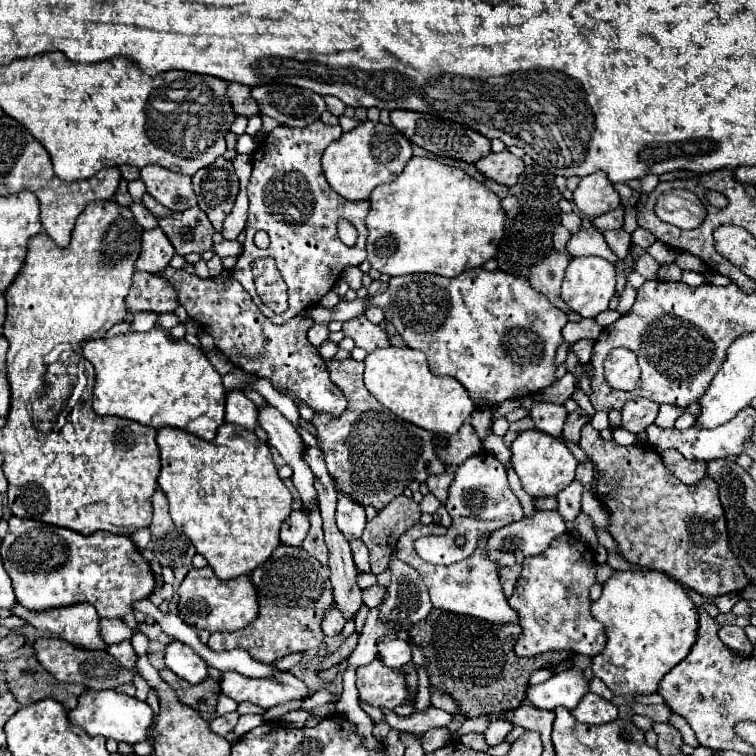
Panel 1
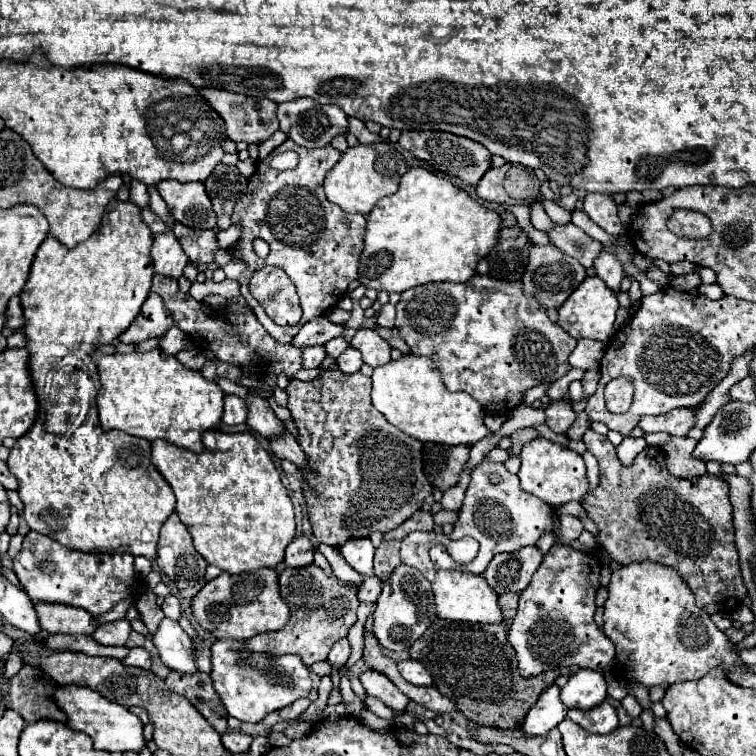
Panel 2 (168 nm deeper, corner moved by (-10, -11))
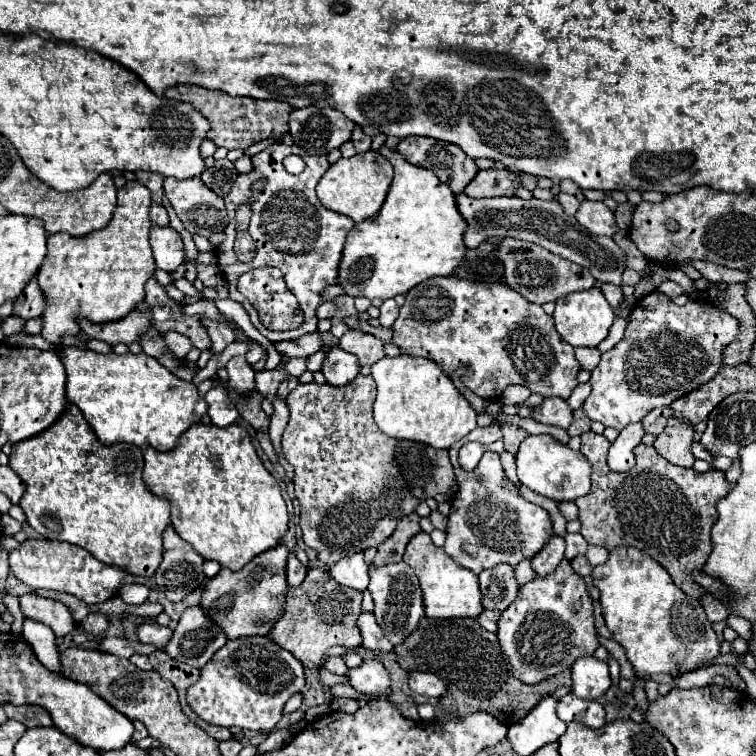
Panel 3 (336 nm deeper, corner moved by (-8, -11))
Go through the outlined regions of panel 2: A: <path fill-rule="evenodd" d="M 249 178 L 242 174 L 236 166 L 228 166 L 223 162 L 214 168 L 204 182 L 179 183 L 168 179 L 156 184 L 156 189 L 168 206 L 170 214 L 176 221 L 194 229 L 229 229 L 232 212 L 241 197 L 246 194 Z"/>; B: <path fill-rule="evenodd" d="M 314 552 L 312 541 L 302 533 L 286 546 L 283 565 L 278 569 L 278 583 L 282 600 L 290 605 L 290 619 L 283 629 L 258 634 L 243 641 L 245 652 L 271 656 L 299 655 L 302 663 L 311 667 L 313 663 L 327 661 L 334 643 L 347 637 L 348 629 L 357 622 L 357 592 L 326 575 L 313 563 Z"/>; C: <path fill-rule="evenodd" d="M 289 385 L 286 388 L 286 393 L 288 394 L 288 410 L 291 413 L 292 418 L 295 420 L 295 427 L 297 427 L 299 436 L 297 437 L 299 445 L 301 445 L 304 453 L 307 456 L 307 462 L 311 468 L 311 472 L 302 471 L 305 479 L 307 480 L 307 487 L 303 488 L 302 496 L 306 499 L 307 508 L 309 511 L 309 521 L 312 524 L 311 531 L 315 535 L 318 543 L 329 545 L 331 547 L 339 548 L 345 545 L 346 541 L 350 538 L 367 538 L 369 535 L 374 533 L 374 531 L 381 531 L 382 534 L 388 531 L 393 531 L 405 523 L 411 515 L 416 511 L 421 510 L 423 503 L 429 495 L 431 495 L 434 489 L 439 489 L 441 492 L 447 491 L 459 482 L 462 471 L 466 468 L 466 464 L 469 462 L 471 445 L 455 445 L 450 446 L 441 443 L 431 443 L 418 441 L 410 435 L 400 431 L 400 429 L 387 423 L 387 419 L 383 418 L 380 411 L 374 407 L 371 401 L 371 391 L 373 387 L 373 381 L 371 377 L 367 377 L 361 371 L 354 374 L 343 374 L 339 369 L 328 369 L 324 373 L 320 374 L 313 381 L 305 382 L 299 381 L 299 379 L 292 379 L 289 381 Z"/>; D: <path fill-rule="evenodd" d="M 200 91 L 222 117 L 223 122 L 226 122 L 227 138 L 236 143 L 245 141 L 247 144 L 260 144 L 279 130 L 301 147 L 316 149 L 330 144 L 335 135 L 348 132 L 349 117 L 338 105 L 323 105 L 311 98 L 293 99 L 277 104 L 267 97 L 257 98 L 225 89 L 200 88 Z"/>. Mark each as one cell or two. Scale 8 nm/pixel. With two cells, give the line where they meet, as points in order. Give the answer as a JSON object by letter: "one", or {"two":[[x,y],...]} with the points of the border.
{"A":{"two":[[203,182],[205,193],[216,215],[217,229]]},"B":{"two":[[312,563],[297,567],[283,565]]},"C":{"two":[[424,444],[422,447],[422,470],[434,488]]},"D":{"two":[[278,104],[275,108],[275,114],[279,129]]}}

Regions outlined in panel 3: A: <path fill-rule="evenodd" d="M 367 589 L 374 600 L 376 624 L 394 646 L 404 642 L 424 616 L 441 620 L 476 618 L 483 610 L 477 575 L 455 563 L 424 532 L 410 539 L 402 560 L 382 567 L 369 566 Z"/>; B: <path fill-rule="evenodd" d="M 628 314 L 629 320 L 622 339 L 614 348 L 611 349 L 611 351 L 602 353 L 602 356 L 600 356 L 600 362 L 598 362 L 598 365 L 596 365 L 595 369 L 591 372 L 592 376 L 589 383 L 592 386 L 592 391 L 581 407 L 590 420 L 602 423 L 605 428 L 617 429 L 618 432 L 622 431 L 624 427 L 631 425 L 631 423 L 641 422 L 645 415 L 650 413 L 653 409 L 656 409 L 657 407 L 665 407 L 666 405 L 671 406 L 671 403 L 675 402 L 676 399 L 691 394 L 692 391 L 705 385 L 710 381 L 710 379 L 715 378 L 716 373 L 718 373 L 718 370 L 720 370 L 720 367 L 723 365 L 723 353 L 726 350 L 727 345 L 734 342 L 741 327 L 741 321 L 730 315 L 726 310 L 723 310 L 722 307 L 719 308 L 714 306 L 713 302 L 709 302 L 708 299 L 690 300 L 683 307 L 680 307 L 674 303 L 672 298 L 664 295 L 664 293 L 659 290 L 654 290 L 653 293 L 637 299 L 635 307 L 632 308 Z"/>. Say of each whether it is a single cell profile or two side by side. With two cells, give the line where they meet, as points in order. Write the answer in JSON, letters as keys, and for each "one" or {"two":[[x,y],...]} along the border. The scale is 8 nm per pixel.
{"A":{"two":[[402,560],[415,574],[421,590],[425,615]]},"B":"one"}

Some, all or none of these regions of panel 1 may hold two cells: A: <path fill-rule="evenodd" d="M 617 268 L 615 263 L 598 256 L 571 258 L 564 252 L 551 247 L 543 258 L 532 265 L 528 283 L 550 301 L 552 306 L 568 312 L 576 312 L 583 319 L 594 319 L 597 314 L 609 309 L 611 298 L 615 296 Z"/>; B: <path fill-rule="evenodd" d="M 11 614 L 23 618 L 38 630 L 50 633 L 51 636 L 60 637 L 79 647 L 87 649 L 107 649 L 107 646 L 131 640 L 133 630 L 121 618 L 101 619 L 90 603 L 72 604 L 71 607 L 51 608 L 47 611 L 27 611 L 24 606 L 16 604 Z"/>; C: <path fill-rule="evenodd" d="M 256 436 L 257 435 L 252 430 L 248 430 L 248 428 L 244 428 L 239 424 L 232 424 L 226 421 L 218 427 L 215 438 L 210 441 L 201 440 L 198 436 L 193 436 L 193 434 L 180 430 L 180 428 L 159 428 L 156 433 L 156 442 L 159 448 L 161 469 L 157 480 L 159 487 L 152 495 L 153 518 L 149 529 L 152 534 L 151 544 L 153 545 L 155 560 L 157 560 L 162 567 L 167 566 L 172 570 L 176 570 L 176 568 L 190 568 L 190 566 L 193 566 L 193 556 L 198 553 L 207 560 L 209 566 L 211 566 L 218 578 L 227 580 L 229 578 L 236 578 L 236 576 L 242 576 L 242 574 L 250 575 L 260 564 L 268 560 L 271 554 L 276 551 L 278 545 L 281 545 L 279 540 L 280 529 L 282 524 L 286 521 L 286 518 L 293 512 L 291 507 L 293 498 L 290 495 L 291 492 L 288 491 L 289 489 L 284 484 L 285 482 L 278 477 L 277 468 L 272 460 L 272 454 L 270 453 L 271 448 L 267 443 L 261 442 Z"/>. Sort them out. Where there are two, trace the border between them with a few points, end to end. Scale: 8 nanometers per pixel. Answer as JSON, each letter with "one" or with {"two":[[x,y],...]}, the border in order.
{"A":{"two":[[571,258],[565,268],[559,294],[560,298],[571,310]]},"B":{"two":[[100,618],[99,635],[107,645]]},"C":{"two":[[159,487],[168,502],[168,512],[171,520],[189,539],[197,552]]}}

